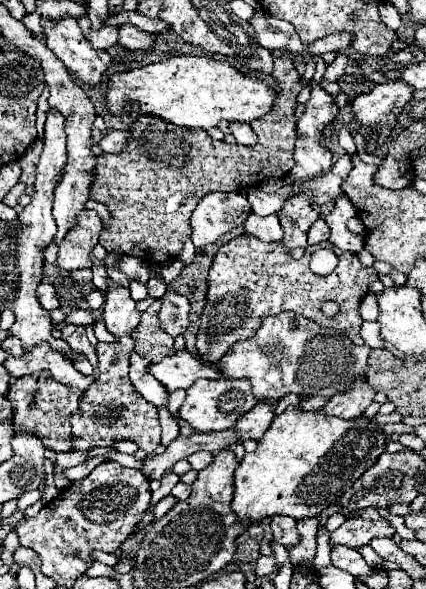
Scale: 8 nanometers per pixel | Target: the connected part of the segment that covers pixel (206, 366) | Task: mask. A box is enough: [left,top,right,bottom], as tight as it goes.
[148,349,224,391]

